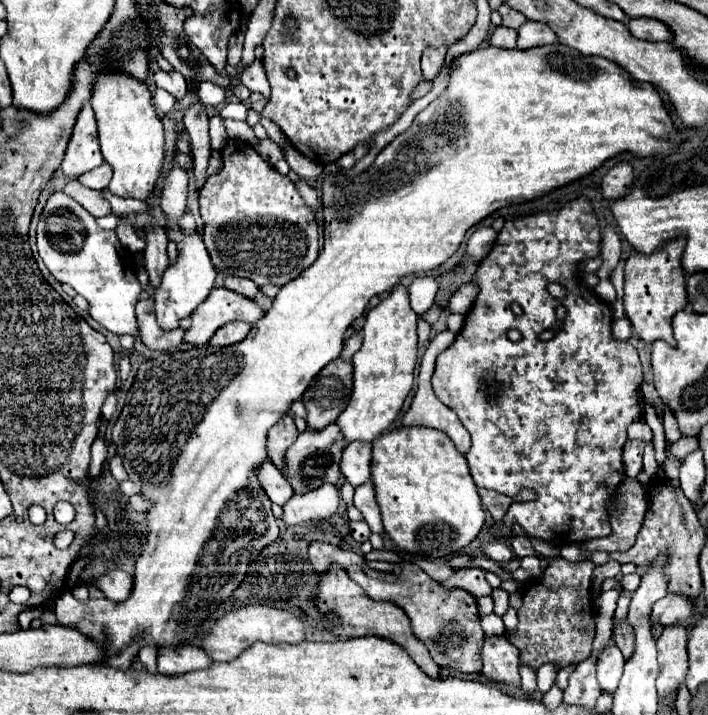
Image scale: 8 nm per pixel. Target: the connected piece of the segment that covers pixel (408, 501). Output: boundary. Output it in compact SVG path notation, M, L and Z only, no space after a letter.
M401 426L381 434L373 440L371 474L385 532L399 550L423 558L447 558L483 528L485 512L465 456L439 430Z

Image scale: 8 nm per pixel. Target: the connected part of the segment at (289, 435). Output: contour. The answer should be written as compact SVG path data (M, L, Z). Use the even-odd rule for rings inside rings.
M285 414L275 428L267 432L267 456L277 468L283 468L283 452L297 440L297 436L297 428L289 414Z

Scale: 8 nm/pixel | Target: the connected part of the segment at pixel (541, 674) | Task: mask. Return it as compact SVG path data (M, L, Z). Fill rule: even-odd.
M551 664L551 668L539 668L537 672L537 686L539 686L539 694L545 694L553 682L555 682L555 676L557 676L557 668Z

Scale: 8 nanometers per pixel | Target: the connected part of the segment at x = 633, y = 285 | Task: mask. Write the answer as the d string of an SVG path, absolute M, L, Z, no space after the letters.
M677 238L673 242L667 242L659 252L649 256L631 252L625 264L625 296L623 296L625 316L631 320L637 336L645 342L665 340L671 346L675 346L671 320L679 310L687 306L685 272L681 268L683 246L685 246L685 240Z

